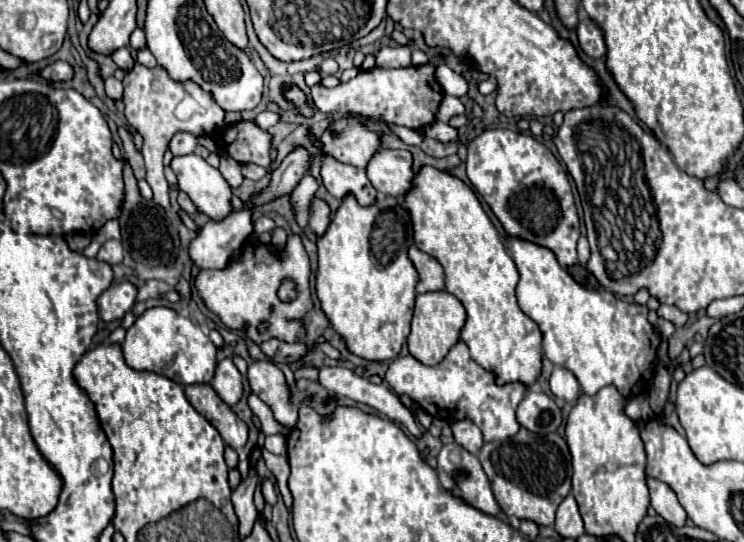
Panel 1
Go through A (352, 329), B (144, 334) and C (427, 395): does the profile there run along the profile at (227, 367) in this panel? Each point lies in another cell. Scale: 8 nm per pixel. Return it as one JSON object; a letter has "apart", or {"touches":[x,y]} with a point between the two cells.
{"A":"apart","B":{"touches":[214,372]},"C":"apart"}

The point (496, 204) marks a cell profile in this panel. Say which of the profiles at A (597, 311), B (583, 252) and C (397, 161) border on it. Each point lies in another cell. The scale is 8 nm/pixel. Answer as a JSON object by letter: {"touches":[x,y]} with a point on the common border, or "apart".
{"A":{"touches":[541,245]},"B":{"touches":[576,248]},"C":"apart"}

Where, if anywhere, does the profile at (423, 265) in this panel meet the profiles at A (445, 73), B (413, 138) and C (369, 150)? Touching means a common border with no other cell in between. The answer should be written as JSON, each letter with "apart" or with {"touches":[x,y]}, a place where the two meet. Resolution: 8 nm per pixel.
{"A":"apart","B":"apart","C":"apart"}

